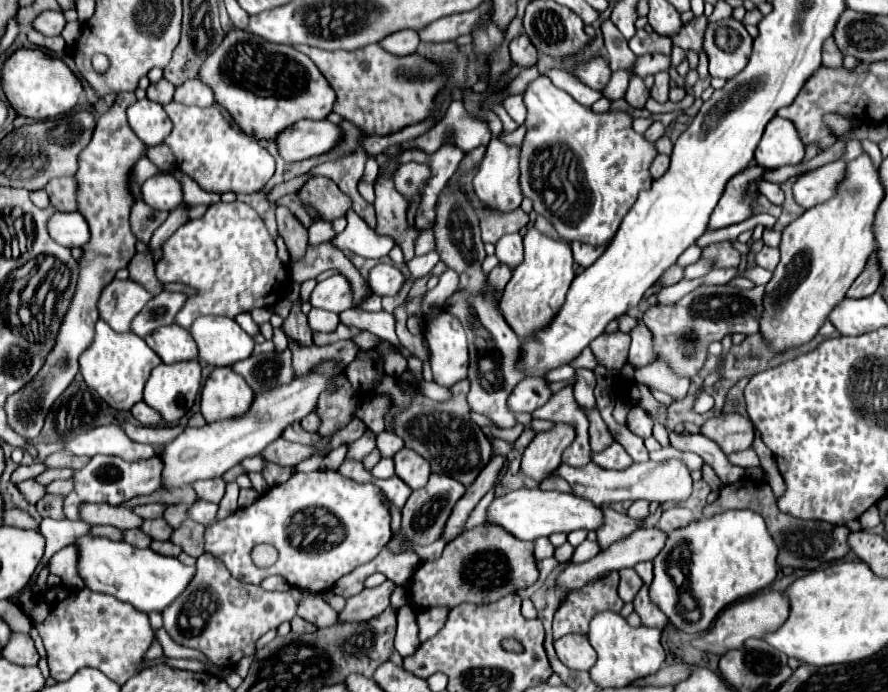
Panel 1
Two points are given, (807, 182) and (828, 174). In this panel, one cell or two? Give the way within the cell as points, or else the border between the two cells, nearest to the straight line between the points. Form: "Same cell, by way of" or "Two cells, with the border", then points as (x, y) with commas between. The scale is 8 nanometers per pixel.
Same cell, by way of (817, 181)

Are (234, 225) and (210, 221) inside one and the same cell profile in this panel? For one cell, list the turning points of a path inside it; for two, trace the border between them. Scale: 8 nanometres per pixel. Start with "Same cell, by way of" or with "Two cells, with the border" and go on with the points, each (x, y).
Same cell, by way of (218, 236)

